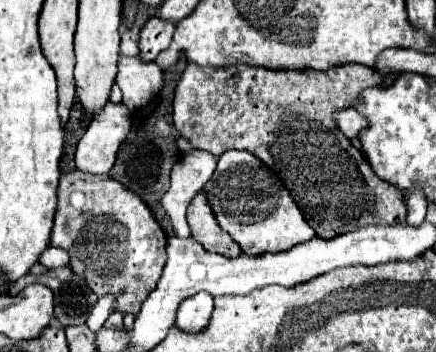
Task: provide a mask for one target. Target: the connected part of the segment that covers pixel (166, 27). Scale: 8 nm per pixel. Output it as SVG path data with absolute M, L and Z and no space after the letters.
M159 16L151 18L149 23L143 25L139 33L141 61L155 61L155 57L169 47L173 31L175 31L175 25L169 21L163 23Z

